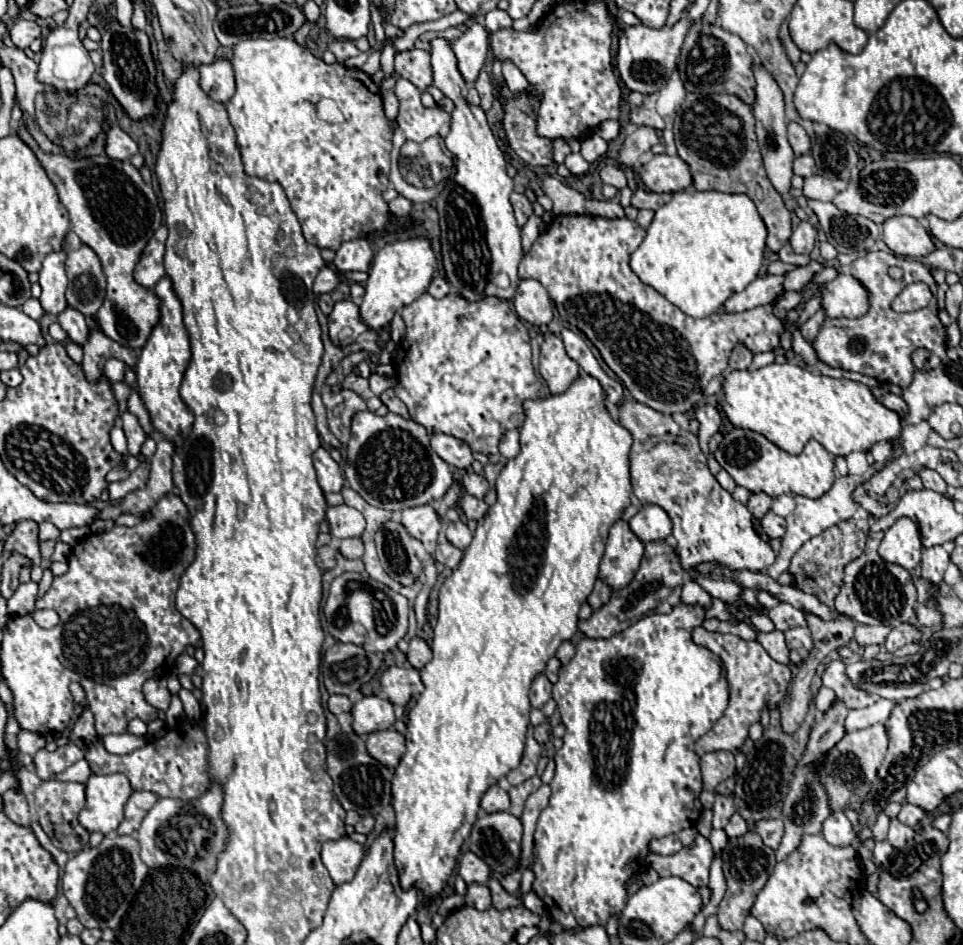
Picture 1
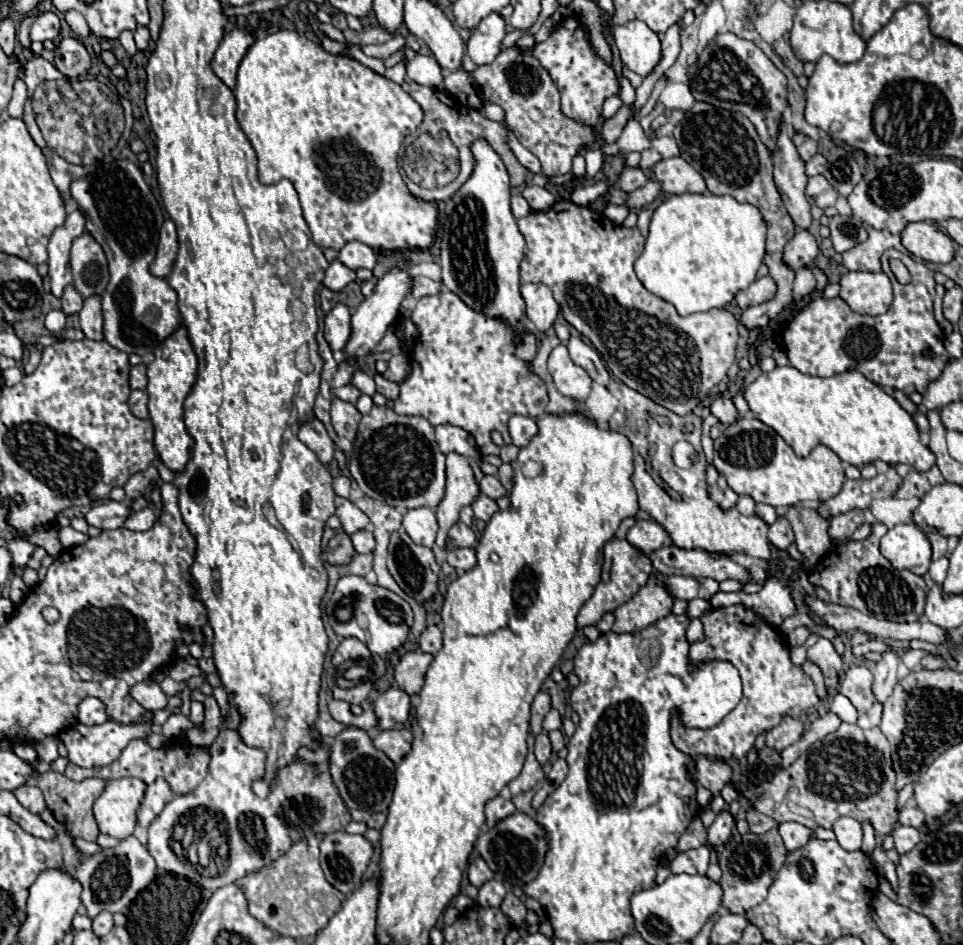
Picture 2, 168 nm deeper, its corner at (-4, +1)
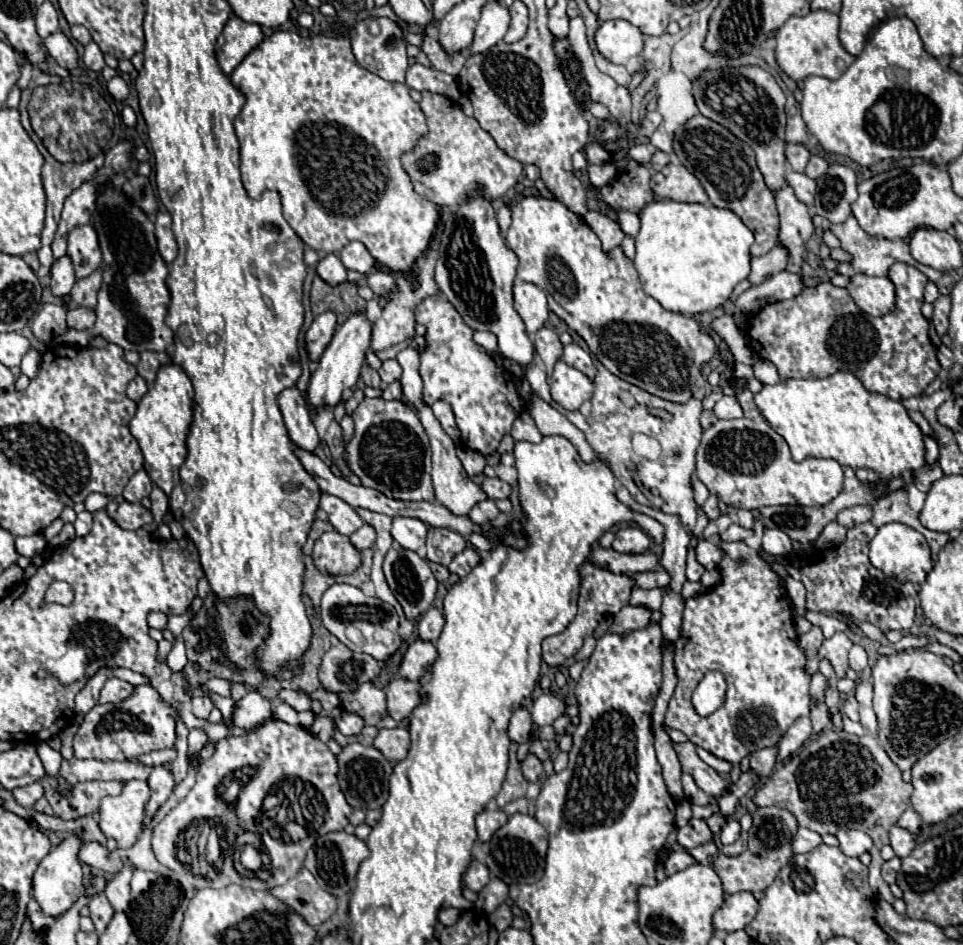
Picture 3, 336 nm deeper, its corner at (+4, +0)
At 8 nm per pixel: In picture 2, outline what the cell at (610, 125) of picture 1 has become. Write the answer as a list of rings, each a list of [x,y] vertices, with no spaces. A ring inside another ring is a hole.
[[[609,96],[609,98],[603,102],[603,118],[613,116],[621,106],[623,106],[623,102],[621,102],[619,96]]]

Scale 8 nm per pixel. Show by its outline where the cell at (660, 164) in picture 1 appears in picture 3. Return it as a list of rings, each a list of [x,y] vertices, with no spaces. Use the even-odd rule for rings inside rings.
[[[669,163],[651,177],[651,189],[657,197],[685,203],[709,203],[699,179],[681,163]]]

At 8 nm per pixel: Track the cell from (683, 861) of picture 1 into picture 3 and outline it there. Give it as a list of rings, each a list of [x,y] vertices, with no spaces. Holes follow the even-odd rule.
[[[677,849],[677,851],[673,851],[673,853],[669,855],[669,859],[665,861],[665,873],[667,873],[667,875],[673,875],[673,873],[677,873],[677,871],[687,869],[687,867],[693,865],[693,863],[695,863],[695,859],[693,859],[687,851]]]

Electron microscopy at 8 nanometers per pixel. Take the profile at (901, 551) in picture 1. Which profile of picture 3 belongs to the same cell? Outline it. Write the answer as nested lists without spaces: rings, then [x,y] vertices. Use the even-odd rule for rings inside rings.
[[[887,523],[887,525],[879,527],[877,535],[869,543],[869,549],[871,549],[869,551],[871,563],[877,569],[881,569],[885,575],[897,577],[899,581],[911,581],[915,585],[921,585],[925,581],[925,577],[929,575],[929,571],[933,569],[931,551],[929,551],[925,537],[903,523]]]

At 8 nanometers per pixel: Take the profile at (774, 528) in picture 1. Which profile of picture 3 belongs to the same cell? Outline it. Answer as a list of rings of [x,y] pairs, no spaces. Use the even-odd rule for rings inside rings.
[[[765,529],[763,551],[769,555],[787,555],[791,551],[791,539],[781,529]]]

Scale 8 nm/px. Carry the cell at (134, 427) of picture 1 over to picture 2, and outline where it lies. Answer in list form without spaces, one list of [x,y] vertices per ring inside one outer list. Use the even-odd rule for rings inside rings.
[[[133,390],[129,396],[129,408],[137,418],[147,418],[147,392],[145,390]]]

